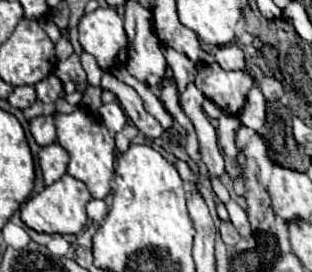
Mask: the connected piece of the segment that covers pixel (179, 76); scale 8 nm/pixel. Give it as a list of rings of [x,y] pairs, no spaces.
[[[163,45],[165,59],[172,68],[174,79],[177,83],[177,90],[182,93],[186,86],[195,80],[198,72],[197,64],[191,61],[186,55],[181,54],[170,47]]]

